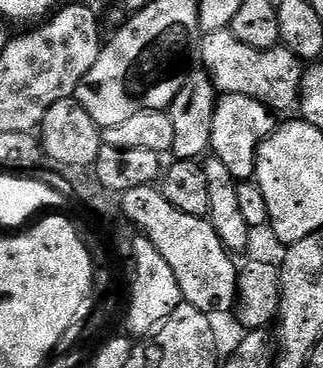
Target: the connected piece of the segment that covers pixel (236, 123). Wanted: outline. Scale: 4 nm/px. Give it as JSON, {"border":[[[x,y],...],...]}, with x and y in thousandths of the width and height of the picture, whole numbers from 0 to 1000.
{"border":[[[693,255],[681,264],[681,269],[675,269],[672,299],[666,304],[666,332],[656,334],[653,348],[653,386],[647,389],[647,397],[656,421],[672,424],[678,429],[678,440],[690,440],[690,451],[703,451],[703,462],[715,462],[715,473],[734,486],[737,495],[752,489],[783,489],[796,476],[796,410],[802,408],[802,397],[839,367],[845,351],[861,345],[861,337],[864,326],[845,296],[824,288],[814,277],[802,277],[789,266],[765,266],[765,255]]]}

